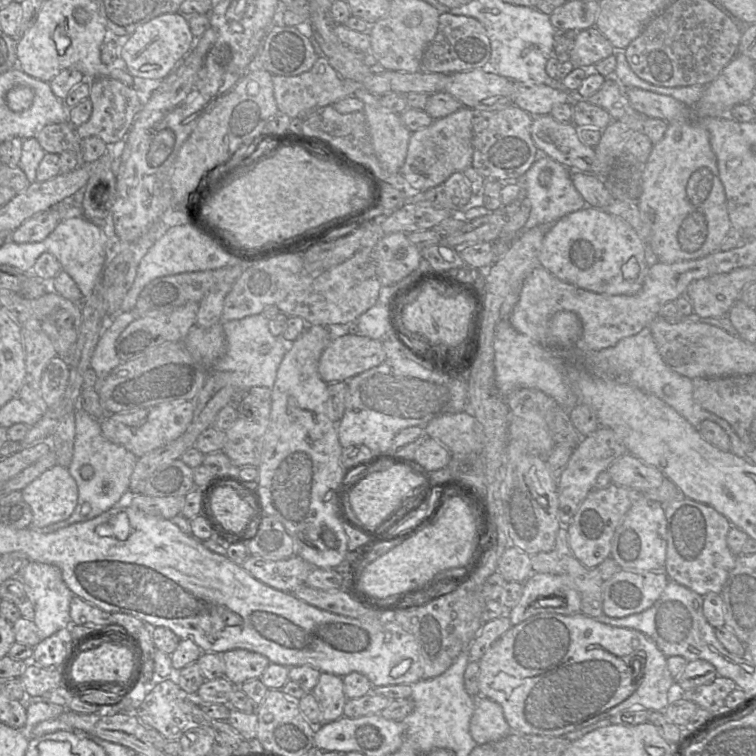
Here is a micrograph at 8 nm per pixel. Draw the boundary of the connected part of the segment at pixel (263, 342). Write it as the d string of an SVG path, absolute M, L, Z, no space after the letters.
M263 314L250 315L238 320L223 321L226 347L223 355L212 365L211 372L231 372L232 384L236 391L251 387L272 388L277 370L285 356L288 344L281 337L274 336L269 329L269 320Z

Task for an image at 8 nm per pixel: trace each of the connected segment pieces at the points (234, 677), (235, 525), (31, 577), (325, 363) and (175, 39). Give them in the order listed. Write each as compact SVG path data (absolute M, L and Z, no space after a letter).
M245 649L226 651L222 657L225 677L235 686L241 686L248 680L259 679L271 663L267 657Z
M220 485L213 491L210 505L220 524L232 531L241 530L252 513L249 503L228 485Z
M28 561L15 576L24 587L24 590L34 607L34 623L37 626L42 639L45 639L64 627L72 625L70 618L70 602L74 594L63 581L61 570L54 565Z
M357 334L334 336L318 362L320 377L327 384L346 382L386 360L383 342Z
M180 12L167 13L141 25L127 37L122 42L120 57L125 61L127 71L133 77L163 80L170 74L174 64L184 55L188 55L195 41L188 17Z

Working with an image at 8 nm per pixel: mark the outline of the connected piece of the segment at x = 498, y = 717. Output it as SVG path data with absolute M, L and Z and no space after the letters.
M486 697L476 698L469 731L478 745L496 742L512 732L502 707Z

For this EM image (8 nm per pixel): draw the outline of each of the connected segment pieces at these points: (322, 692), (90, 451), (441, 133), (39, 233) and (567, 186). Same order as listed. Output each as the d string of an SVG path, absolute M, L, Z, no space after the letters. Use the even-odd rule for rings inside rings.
M323 672L311 693L320 707L321 724L344 716L344 706L348 698L344 692L343 677Z
M78 407L75 411L73 457L68 467L69 473L78 486L77 506L66 520L36 530L51 533L74 523L91 520L115 505L124 502L129 496L130 477L137 460L138 457L125 447L107 440L102 433L100 420L91 417L81 407ZM84 465L93 467L94 475L90 479L83 479L80 474L81 467Z
M461 107L454 113L433 121L431 125L411 134L405 162L400 170L404 187L409 192L426 191L445 182L453 173L463 172L472 166L472 119L473 110Z
M57 207L34 214L10 233L9 240L16 243L41 242L55 229L60 222Z
M540 154L532 166L517 182L520 183L520 190L521 187L526 190L526 197L531 203L529 218L523 230L530 230L543 224L554 224L564 216L579 211L587 206L585 200L572 182L571 170L546 154ZM544 169L550 169L552 171L552 179L547 187L543 187L539 183L539 174Z

